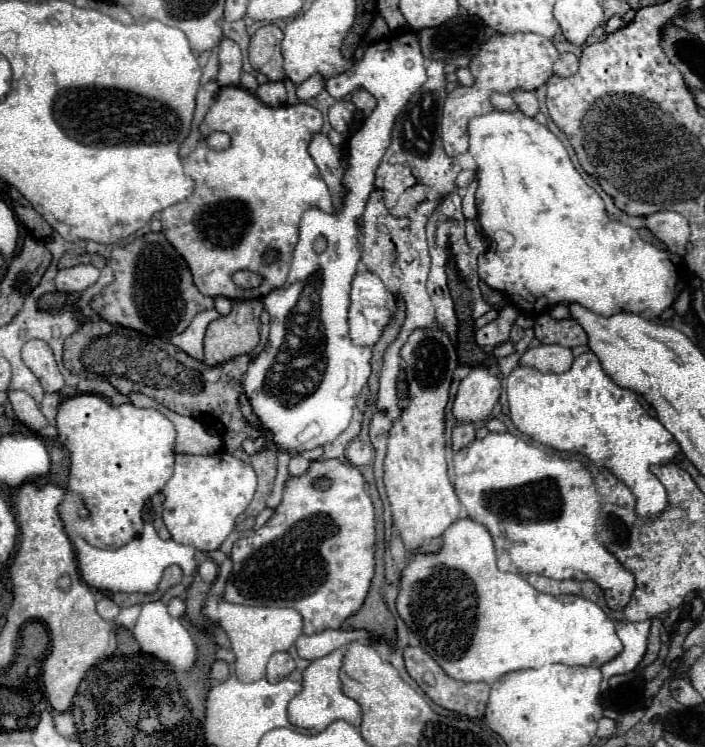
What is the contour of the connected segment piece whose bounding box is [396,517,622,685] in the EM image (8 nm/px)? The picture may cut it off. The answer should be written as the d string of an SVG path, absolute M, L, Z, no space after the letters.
M468 517L448 527L444 545L438 553L416 553L408 563L402 571L396 609L420 639L422 649L448 677L460 681L482 681L492 685L510 671L534 669L544 663L602 667L622 651L622 641L616 635L614 623L596 603L576 595L546 595L536 591L522 575L502 573L496 567L494 541L488 529Z

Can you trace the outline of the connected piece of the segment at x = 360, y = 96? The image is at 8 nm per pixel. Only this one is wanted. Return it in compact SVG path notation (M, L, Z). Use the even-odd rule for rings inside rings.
M358 89L358 91L352 95L352 103L354 103L358 109L366 111L366 113L374 111L374 107L376 107L376 99L374 99L366 89Z

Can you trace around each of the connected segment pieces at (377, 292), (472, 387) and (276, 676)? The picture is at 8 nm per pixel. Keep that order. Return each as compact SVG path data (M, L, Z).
M360 271L352 281L350 301L350 339L354 345L372 347L392 319L390 293L380 277L370 271Z
M474 367L466 379L460 381L458 393L454 397L452 413L456 425L486 421L500 397L502 383L498 377L490 375L484 367Z
M278 651L268 661L266 679L272 679L272 683L276 683L276 681L288 677L292 671L294 671L294 659L292 659L292 655L284 653L284 651Z

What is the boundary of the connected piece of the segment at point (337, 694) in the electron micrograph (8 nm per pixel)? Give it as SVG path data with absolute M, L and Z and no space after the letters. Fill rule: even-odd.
M332 651L326 657L320 657L310 663L310 667L304 671L304 681L302 681L302 691L292 699L288 705L288 719L292 725L302 727L302 729L312 729L312 731L324 731L330 723L344 719L352 723L352 727L360 729L362 723L362 709L358 701L350 699L342 691L342 681L340 681L340 667L342 667L342 651Z

